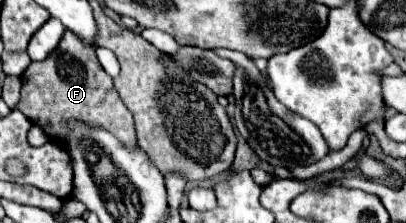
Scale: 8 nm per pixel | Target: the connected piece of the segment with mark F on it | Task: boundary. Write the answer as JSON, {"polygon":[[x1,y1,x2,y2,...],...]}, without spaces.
{"polygon":[[68,29,64,31,62,41,54,49,54,53,50,53,50,57,46,57,44,61,32,61,22,73,22,97,16,109,20,109,34,125,42,127,46,135,54,137,52,141,56,143,64,141,64,137,68,135,66,121,74,117,110,131,124,145,136,145,132,115,116,93,112,77,98,63,94,47,84,45]]}

